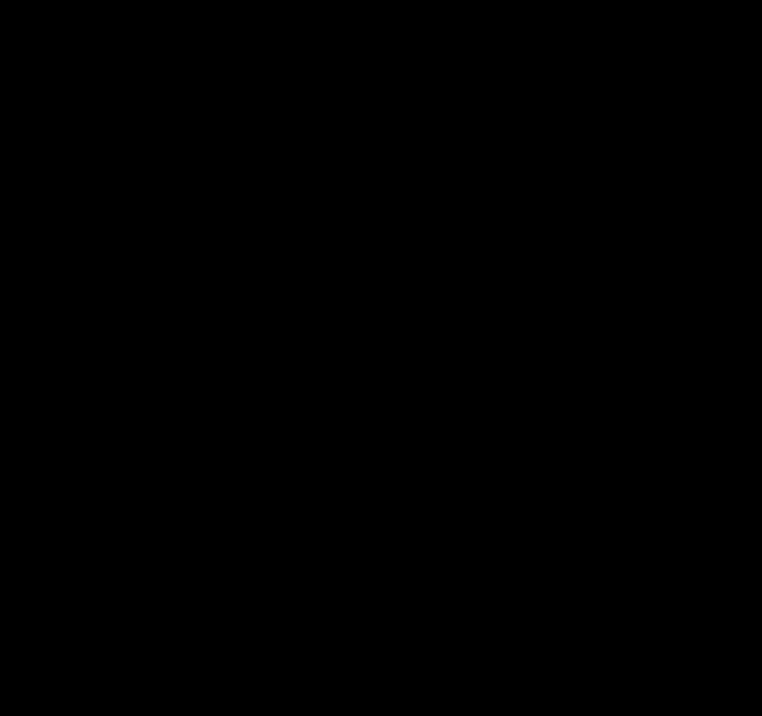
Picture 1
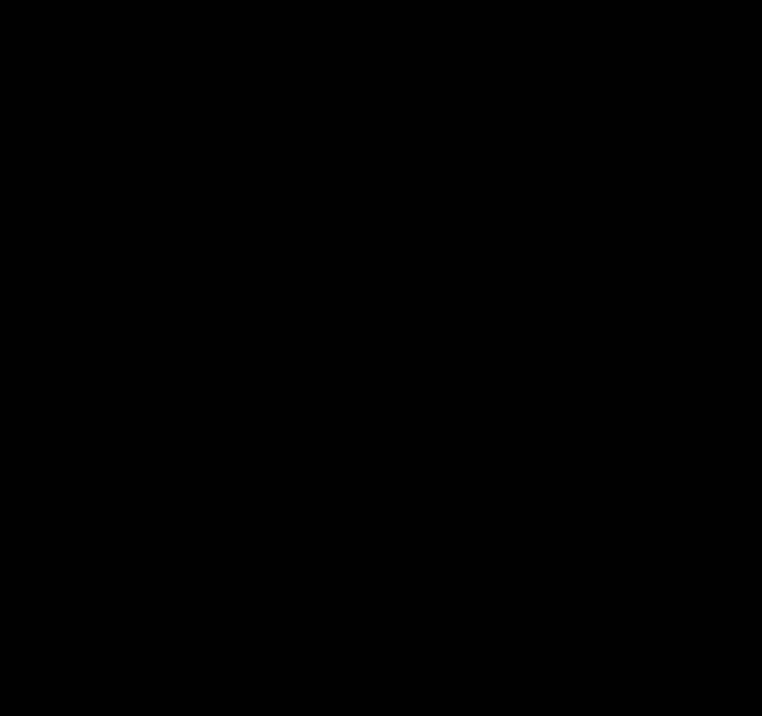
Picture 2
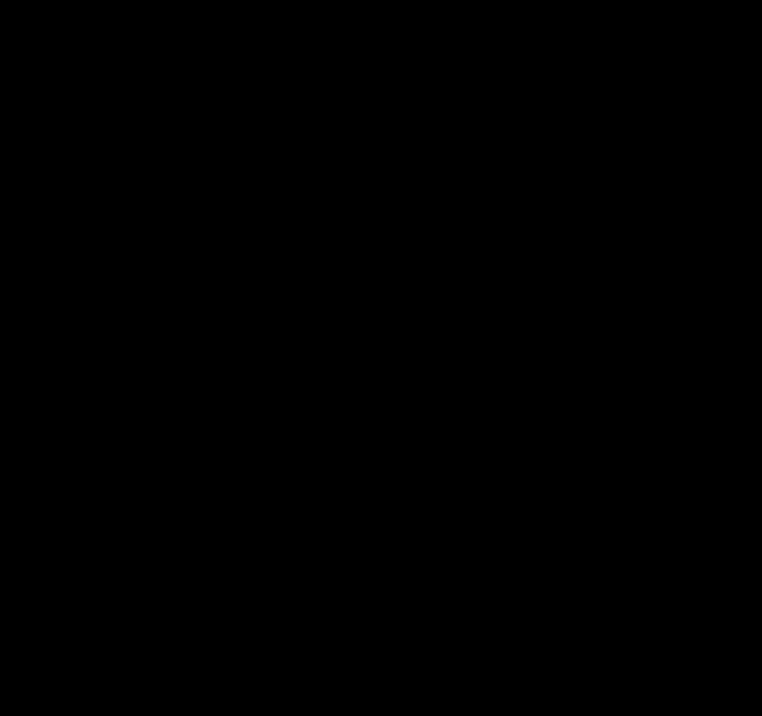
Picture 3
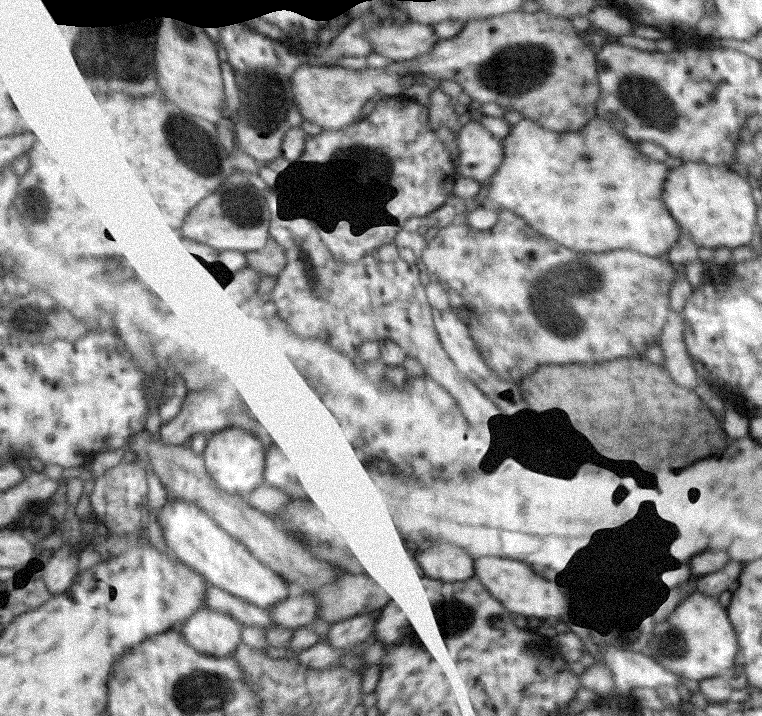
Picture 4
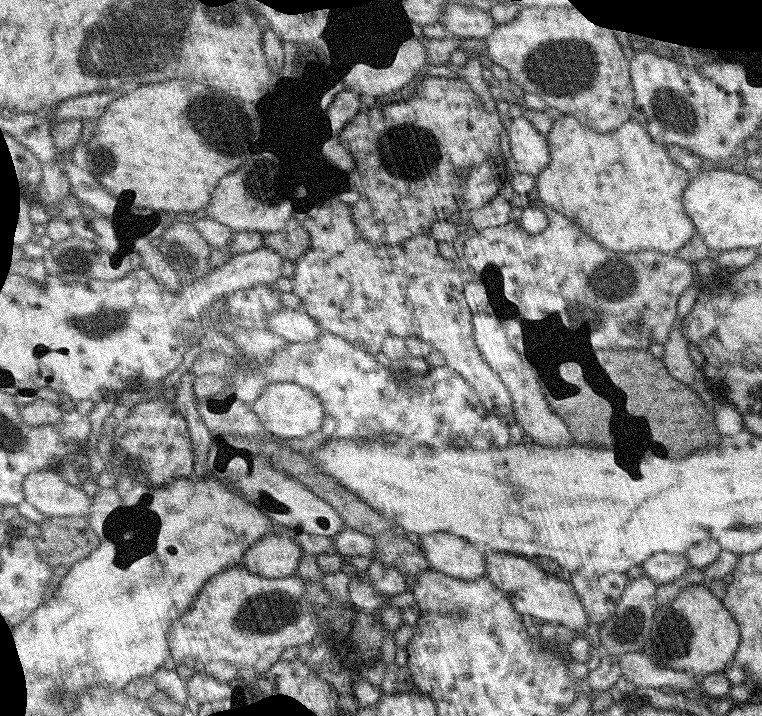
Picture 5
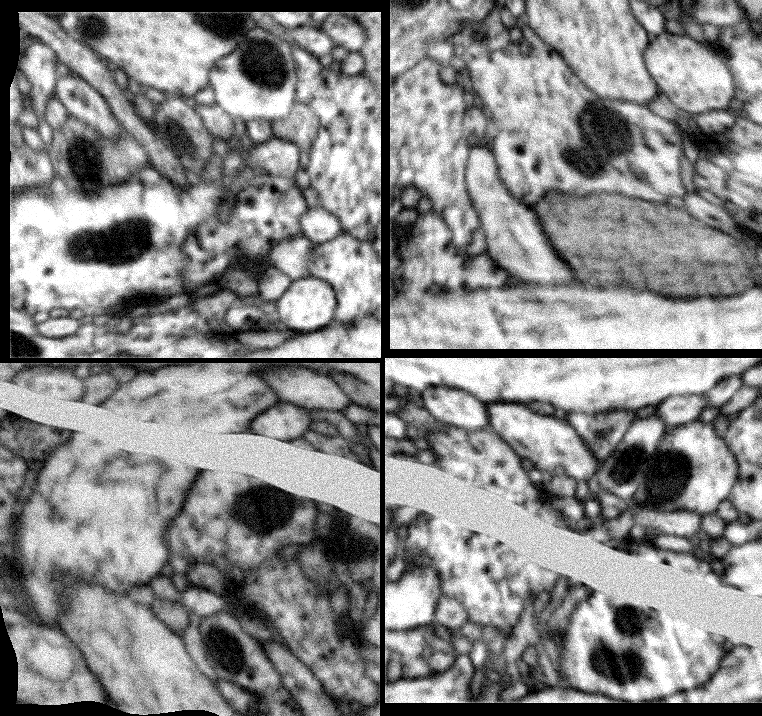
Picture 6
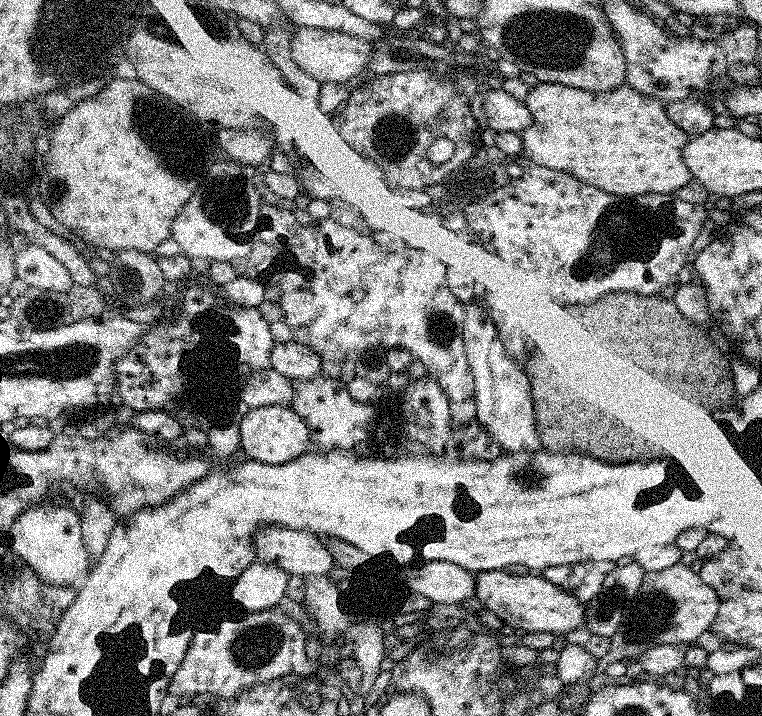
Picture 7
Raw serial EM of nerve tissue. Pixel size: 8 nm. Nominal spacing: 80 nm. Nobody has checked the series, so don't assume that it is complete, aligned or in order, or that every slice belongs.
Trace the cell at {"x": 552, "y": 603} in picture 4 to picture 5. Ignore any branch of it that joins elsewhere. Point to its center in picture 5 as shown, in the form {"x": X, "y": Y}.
{"x": 553, "y": 602}

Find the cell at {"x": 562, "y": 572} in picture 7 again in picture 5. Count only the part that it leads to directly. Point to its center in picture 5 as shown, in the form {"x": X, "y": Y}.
{"x": 600, "y": 597}

